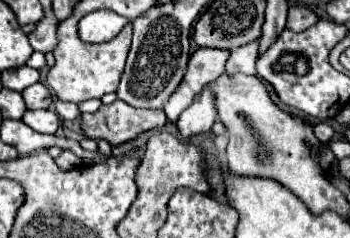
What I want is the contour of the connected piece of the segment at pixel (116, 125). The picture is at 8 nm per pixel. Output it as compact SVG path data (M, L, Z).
M122 99L102 105L96 113L82 115L84 135L90 139L106 139L110 145L120 145L134 139L142 131L162 129L166 115L162 109L134 109Z

